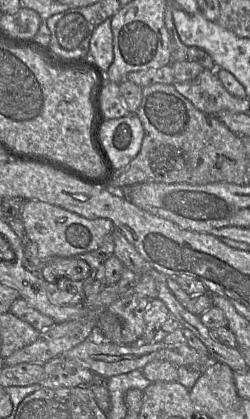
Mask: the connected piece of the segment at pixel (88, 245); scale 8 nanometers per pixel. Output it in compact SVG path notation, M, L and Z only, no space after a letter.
M38 200L26 201L20 218L29 241L37 245L41 260L51 256L68 258L75 254L94 252L102 245L105 237L115 229L110 219L87 219L59 206Z

